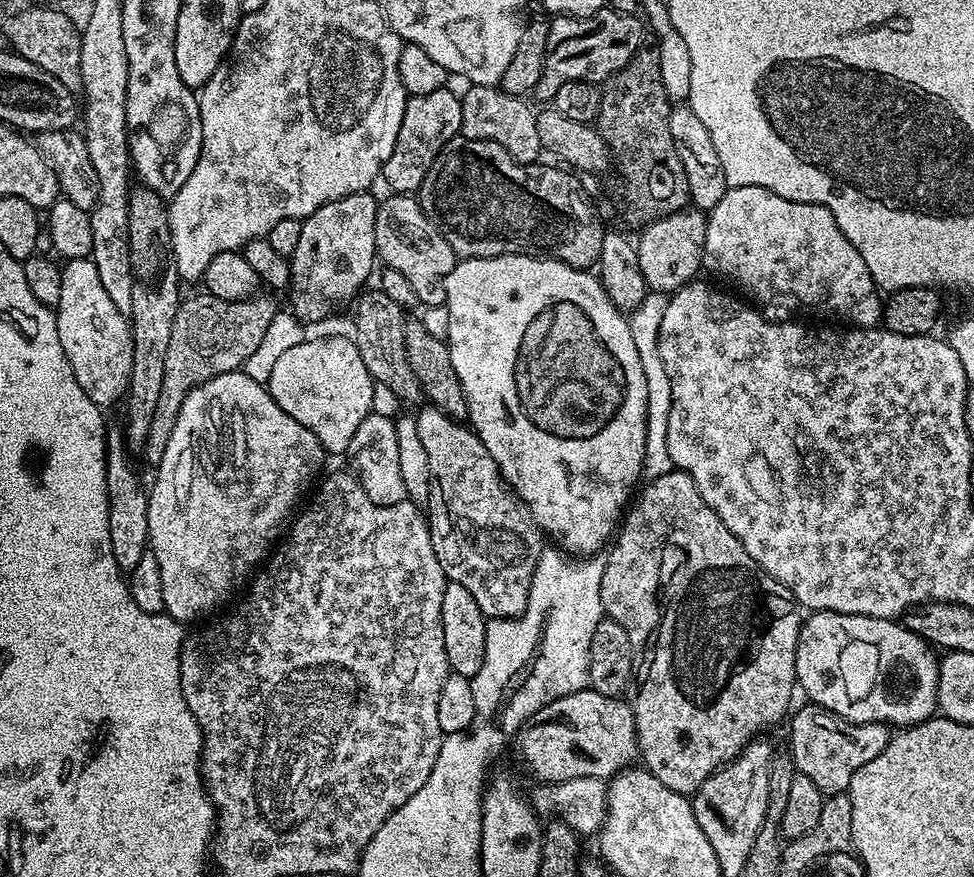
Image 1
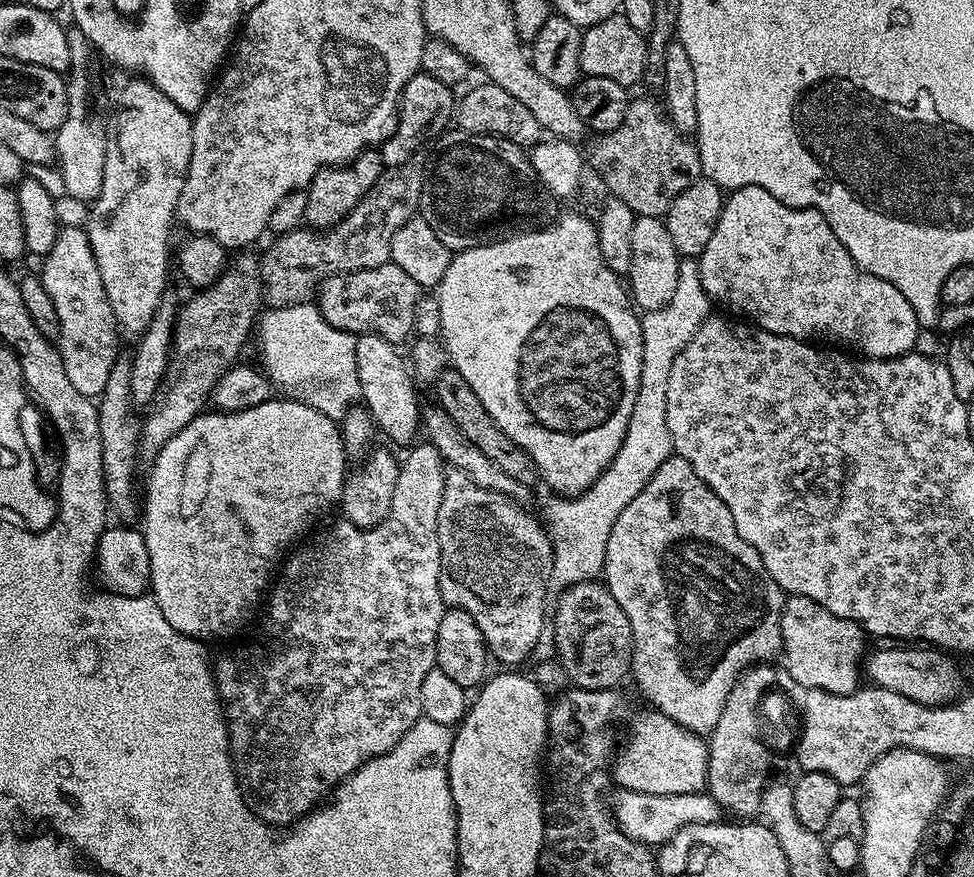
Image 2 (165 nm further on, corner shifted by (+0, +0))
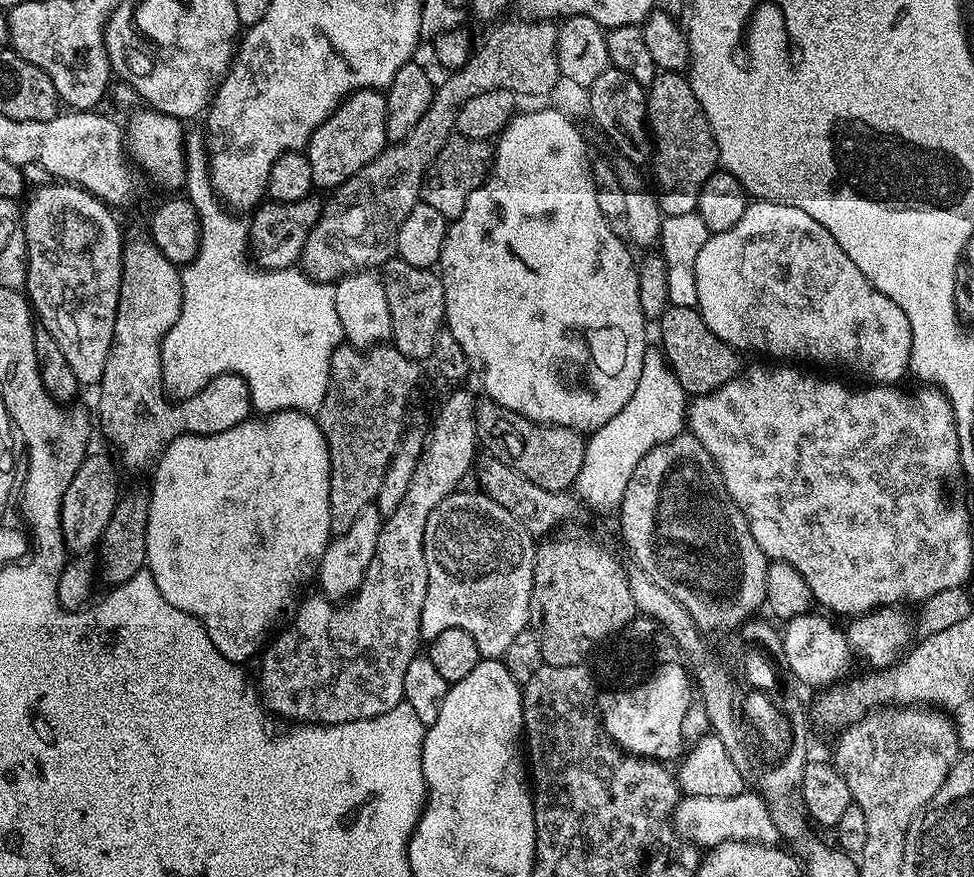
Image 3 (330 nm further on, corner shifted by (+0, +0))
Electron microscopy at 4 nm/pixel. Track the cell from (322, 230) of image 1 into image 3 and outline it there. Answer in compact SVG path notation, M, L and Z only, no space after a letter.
M361 88L347 96L333 112L314 130L308 140L306 155L312 171L312 182L317 189L335 190L345 184L362 166L372 164L374 158L384 151L389 143L386 134L388 97L375 88Z

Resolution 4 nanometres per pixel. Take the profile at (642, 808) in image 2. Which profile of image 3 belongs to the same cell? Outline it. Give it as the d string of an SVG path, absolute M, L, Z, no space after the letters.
M745 790L730 798L717 796L684 796L676 804L674 813L676 831L701 849L716 848L722 842L737 840L751 844L775 845L781 839L774 818L768 809L768 803L756 790Z

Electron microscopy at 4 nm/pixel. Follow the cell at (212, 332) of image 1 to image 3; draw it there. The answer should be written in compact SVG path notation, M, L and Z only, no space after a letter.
M505 19L500 22L505 24L497 23L495 25L497 28L485 38L484 45L477 52L475 49L461 68L445 75L448 77L441 84L439 81L435 85L426 114L420 119L418 126L414 126L414 130L406 134L406 138L389 143L384 151L378 154L378 158L374 158L372 164L362 166L358 174L351 176L345 184L340 185L329 195L332 197L329 198L328 204L326 200L321 207L318 222L314 230L310 230L306 238L306 246L298 261L299 267L311 280L335 285L336 281L349 276L352 272L379 269L396 256L398 226L402 226L406 214L410 214L410 210L414 210L414 206L421 203L424 173L428 171L434 158L438 158L442 146L446 146L446 142L452 139L456 132L458 110L462 110L462 106L466 106L470 98L475 98L478 94L486 94L486 90L510 90L520 98L524 96L544 98L554 90L555 84L562 78L556 57L557 25L550 20L515 19Z

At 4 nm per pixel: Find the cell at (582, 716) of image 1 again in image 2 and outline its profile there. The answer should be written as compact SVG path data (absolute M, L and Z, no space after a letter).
M648 710L645 716L640 716L632 724L632 729L628 732L628 737L624 740L624 745L619 745L618 751L615 753L614 759L610 765L610 776L613 781L620 783L621 789L630 792L641 792L642 794L690 794L691 792L705 791L708 783L708 746L703 735L691 732L682 727L681 724L674 722L670 717L663 716L655 710Z

